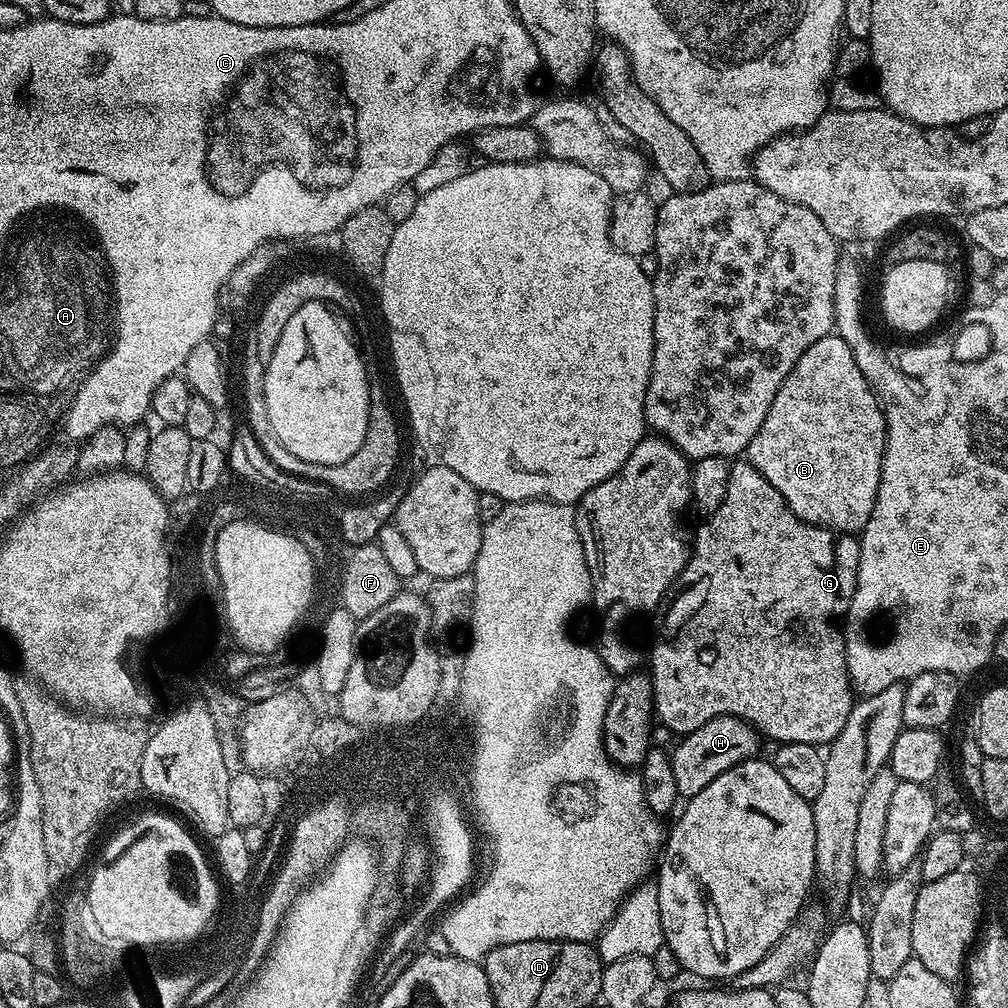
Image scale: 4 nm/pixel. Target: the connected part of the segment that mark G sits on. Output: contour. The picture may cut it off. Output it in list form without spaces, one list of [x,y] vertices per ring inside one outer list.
[[[736,462],[730,470],[730,482],[726,482],[726,498],[714,514],[703,521],[704,525],[696,532],[696,541],[690,544],[688,563],[680,571],[676,580],[680,584],[680,608],[672,608],[667,603],[660,610],[653,611],[652,619],[652,668],[650,675],[653,684],[653,706],[655,719],[669,729],[672,734],[687,734],[697,730],[704,722],[719,715],[737,716],[757,730],[761,737],[776,740],[781,744],[814,744],[827,746],[846,726],[854,703],[852,681],[848,679],[848,663],[844,653],[844,634],[836,619],[847,617],[848,607],[856,593],[858,582],[858,562],[860,561],[860,541],[855,535],[833,532],[830,528],[819,528],[798,518],[786,506],[782,494],[762,478],[753,464]]]

